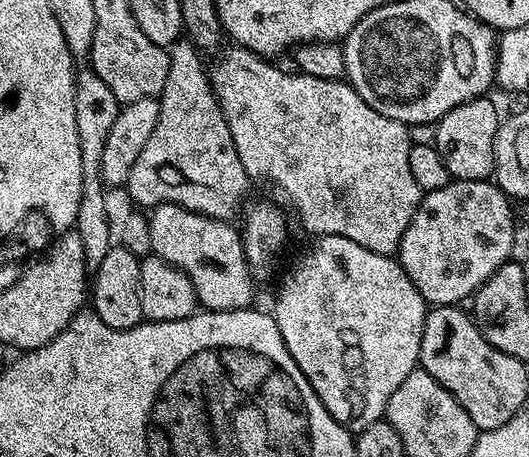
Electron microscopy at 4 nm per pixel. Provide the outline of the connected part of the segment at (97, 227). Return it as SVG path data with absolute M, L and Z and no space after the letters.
M92 68L77 70L75 76L75 132L79 132L80 163L83 169L83 192L79 197L79 214L76 217L75 233L83 242L85 268L94 274L103 262L104 256L112 249L109 234L109 222L105 212L105 185L101 181L103 148L111 128L115 125L119 103L115 92L107 88L103 80Z

